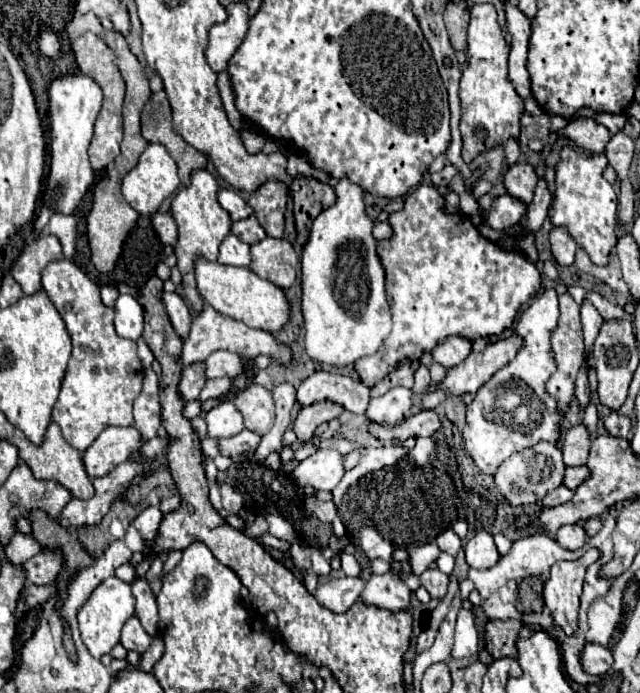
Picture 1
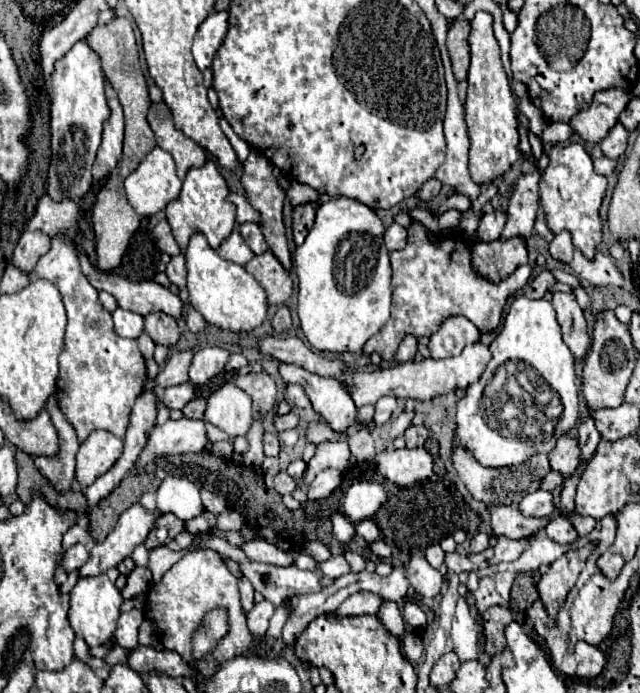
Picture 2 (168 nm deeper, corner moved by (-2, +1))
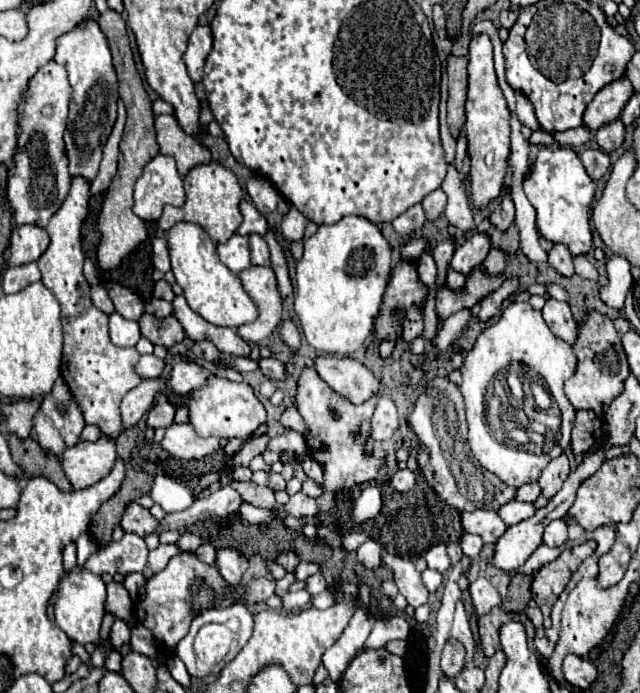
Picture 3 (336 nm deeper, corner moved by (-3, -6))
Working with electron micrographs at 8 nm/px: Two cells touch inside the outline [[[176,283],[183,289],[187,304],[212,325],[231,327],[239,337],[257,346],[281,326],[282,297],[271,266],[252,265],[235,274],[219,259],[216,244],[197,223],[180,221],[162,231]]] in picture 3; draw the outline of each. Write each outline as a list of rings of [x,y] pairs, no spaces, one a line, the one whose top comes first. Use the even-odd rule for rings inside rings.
[[[180,221],[162,232],[169,251],[171,271],[176,283],[183,289],[187,304],[195,313],[212,325],[231,327],[233,330],[257,318],[257,307],[242,289],[238,274],[229,270],[219,259],[216,244],[201,225]]]
[[[252,265],[238,273],[242,289],[251,297],[258,315],[250,324],[239,325],[234,331],[251,345],[263,344],[265,338],[281,326],[282,297],[277,288],[276,277],[271,266]]]

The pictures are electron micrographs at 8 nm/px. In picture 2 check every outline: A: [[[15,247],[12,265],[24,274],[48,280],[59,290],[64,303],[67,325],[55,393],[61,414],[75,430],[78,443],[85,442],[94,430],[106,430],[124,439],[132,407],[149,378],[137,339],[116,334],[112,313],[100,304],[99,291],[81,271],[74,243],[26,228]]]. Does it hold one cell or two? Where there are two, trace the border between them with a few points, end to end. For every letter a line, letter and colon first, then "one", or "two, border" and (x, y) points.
A: two, border (51, 237), (49, 250), (35, 264), (32, 275)

